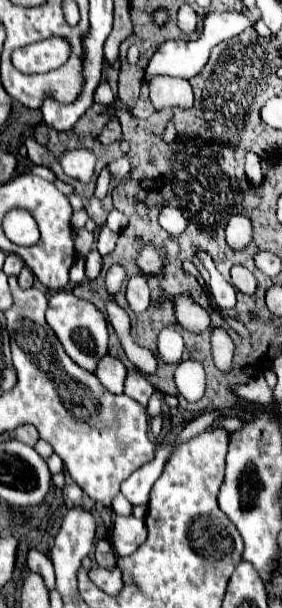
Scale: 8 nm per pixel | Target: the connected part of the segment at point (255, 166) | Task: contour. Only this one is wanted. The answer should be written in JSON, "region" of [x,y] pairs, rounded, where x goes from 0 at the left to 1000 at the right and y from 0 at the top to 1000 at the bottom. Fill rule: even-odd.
{"region":[[[876,252],[869,262],[876,262],[876,265],[869,265],[869,288],[876,288],[876,294],[883,294],[897,304],[911,304],[911,301],[933,294],[926,265],[918,265],[918,258],[911,258],[904,252]]]}

